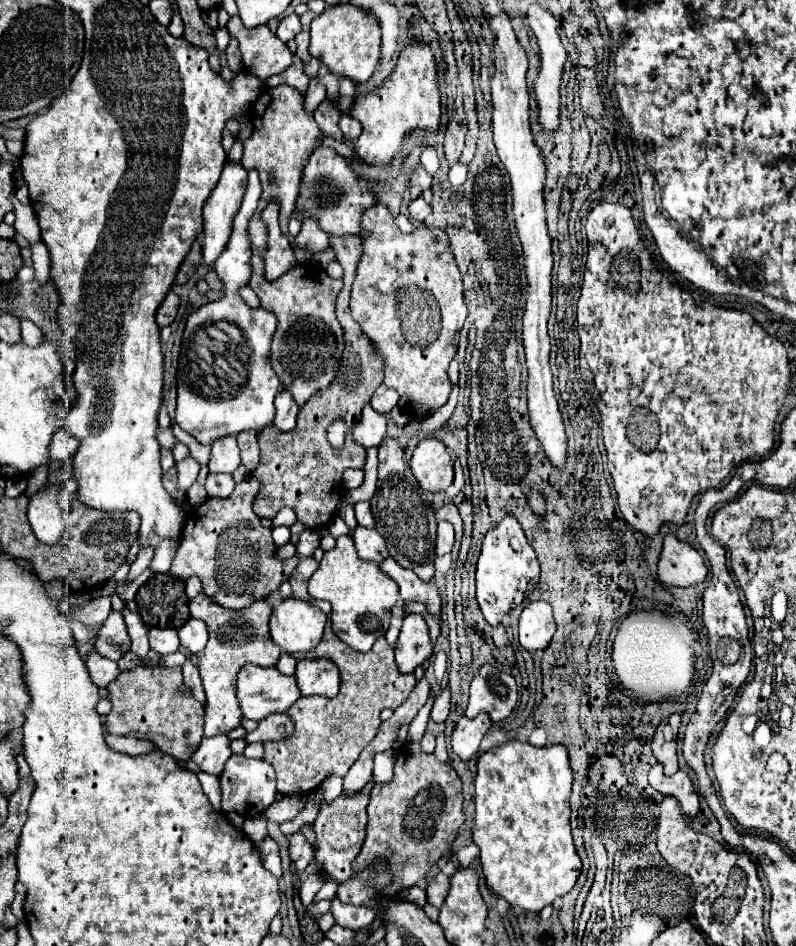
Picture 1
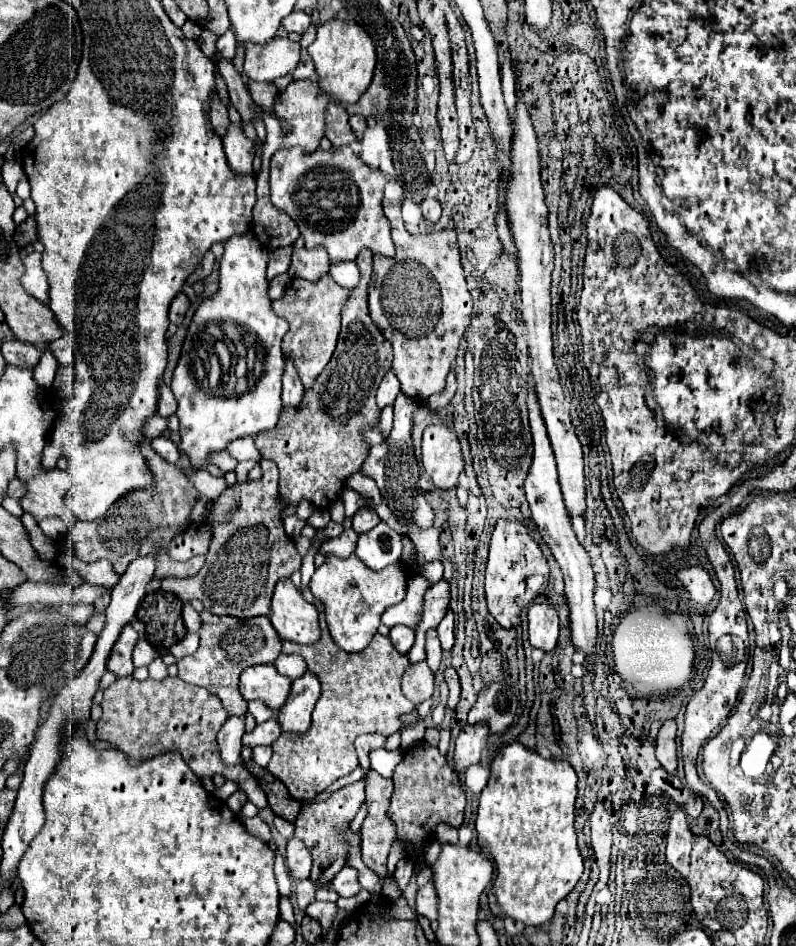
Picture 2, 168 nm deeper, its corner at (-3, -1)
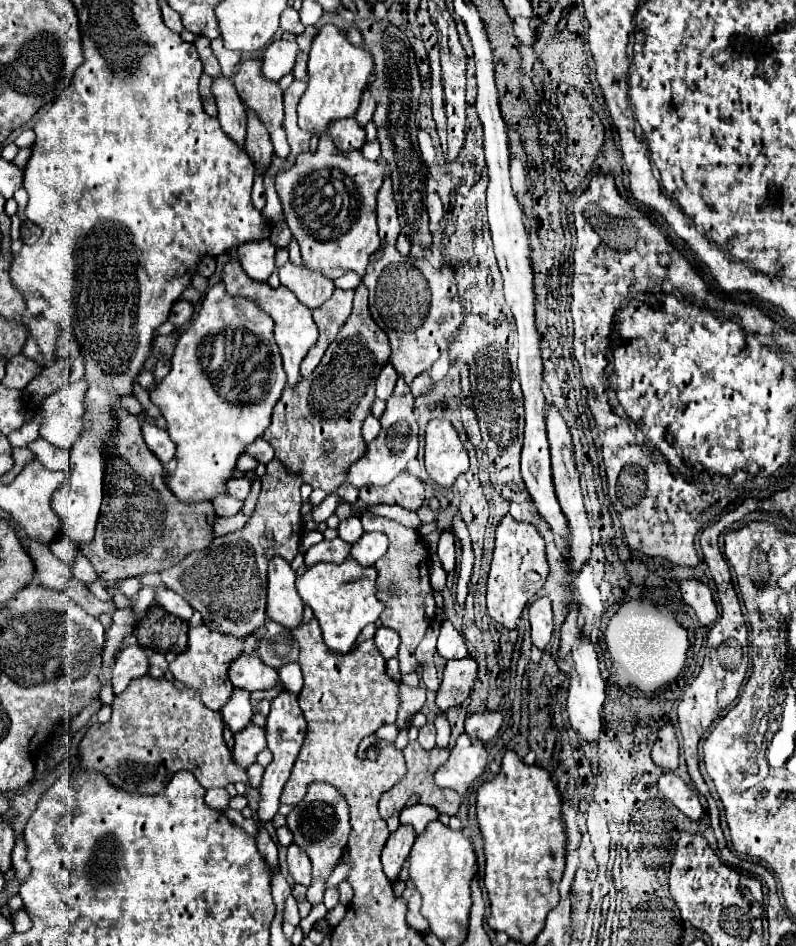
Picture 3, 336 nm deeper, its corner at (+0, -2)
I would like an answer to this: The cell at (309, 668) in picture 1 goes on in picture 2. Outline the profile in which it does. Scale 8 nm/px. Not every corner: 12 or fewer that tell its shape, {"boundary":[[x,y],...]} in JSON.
{"boundary":[[312,671],[294,679],[278,711],[282,731],[304,733],[322,693]]}

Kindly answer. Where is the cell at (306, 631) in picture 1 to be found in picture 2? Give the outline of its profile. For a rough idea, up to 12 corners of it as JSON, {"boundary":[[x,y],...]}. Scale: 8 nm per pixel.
{"boundary":[[290,579],[276,585],[270,621],[280,639],[320,639],[312,603]]}

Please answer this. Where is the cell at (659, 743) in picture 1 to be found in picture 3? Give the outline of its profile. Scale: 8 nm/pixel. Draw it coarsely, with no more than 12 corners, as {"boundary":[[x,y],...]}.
{"boundary":[[675,728],[657,732],[651,760],[663,770],[677,770],[679,744]]}

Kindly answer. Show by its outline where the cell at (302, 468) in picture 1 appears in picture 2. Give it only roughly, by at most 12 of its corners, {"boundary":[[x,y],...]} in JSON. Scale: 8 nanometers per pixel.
{"boundary":[[372,251],[328,367],[254,437],[280,505],[328,509],[362,469],[392,345],[368,319]]}

